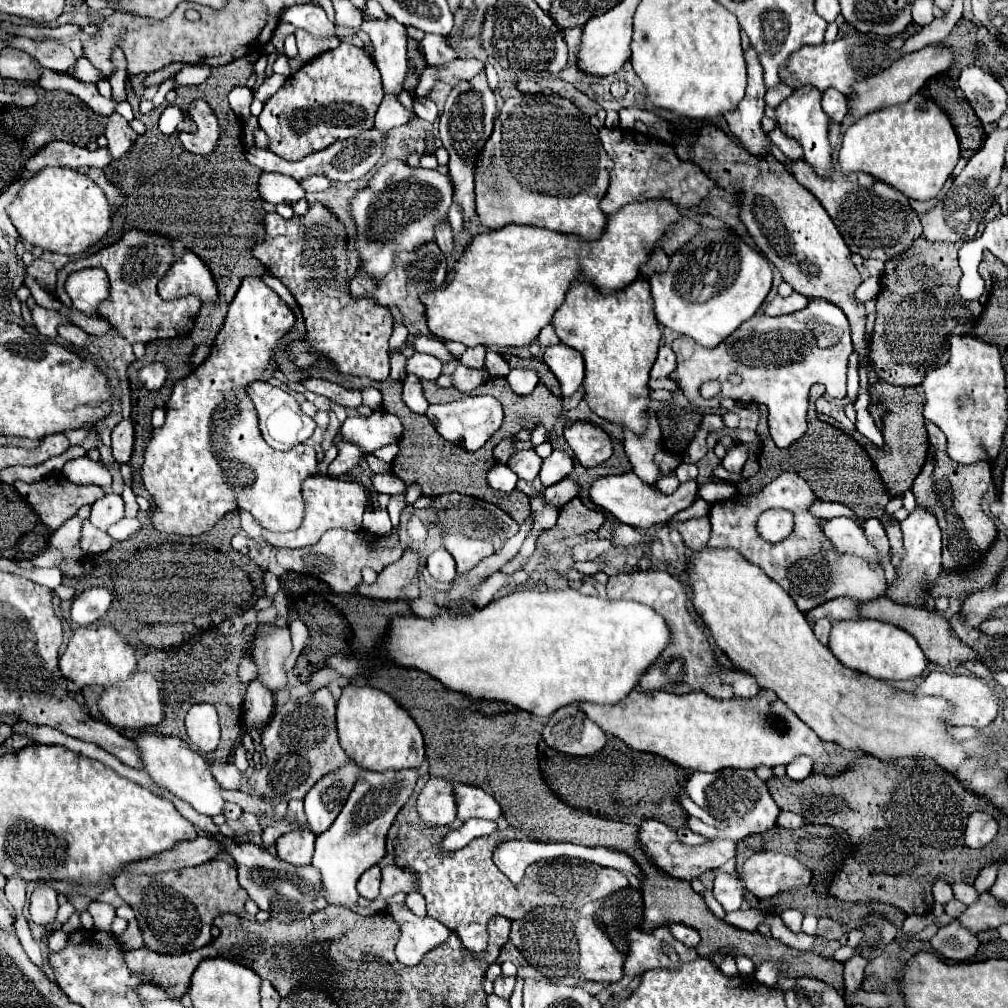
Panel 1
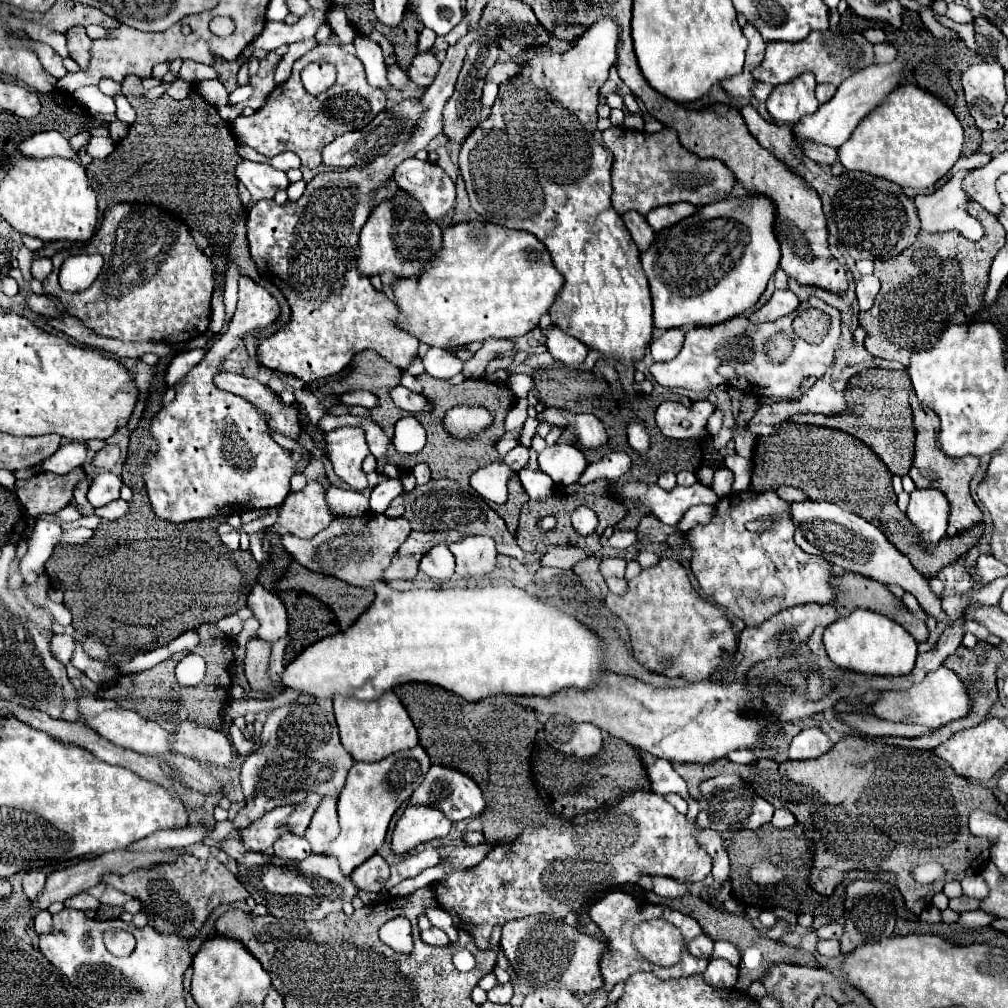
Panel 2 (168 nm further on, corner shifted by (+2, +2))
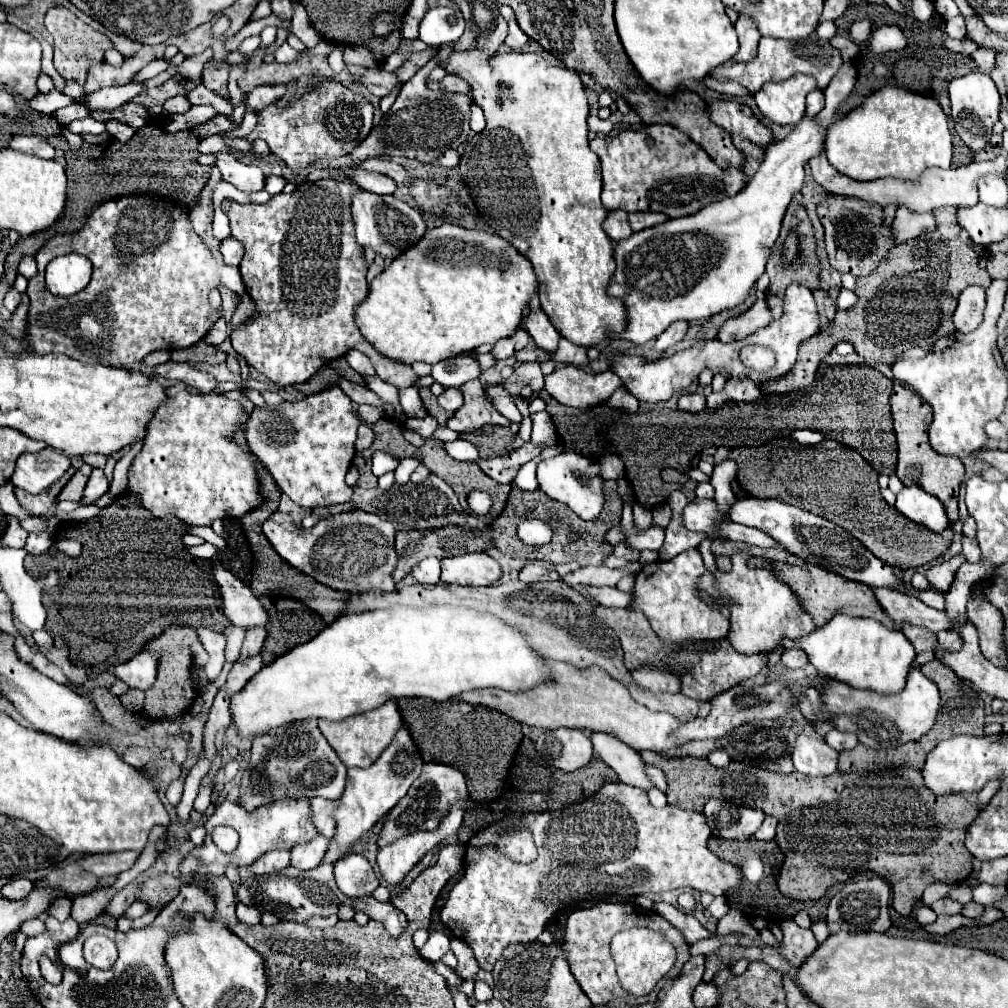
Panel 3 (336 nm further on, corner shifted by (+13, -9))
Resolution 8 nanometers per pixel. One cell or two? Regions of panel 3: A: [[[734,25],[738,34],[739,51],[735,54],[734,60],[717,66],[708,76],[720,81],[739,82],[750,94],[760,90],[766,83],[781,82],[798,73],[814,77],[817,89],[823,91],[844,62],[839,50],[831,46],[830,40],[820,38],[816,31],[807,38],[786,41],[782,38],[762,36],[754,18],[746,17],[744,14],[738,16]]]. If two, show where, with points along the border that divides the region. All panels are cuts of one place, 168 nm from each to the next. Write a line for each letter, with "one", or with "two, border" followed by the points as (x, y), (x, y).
A: two, border (762, 36), (757, 45), (757, 52), (751, 60), (742, 62), (733, 60)

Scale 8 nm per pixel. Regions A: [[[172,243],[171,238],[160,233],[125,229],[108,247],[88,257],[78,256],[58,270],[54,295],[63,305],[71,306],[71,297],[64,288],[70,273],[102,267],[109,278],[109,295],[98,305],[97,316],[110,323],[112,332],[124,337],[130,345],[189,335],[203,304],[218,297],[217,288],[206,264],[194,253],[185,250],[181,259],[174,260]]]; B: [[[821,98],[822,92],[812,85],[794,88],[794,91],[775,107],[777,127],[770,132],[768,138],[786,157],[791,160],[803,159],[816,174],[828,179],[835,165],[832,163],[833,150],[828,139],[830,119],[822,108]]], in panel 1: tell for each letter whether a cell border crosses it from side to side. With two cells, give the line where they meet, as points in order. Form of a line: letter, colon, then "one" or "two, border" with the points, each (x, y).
A: two, border (175, 260), (157, 282), (157, 291), (165, 299), (192, 293), (202, 304)
B: two, border (777, 127), (798, 141), (802, 148), (803, 158)

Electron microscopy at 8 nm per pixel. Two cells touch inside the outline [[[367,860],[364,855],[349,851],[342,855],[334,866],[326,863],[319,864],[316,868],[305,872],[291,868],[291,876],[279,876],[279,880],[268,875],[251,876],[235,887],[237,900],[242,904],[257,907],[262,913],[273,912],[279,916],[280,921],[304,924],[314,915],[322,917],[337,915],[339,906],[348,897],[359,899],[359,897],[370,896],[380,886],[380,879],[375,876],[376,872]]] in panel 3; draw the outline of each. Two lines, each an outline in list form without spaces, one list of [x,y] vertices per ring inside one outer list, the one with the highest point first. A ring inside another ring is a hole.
[[[349,851],[349,853],[342,855],[334,864],[334,877],[338,888],[343,891],[343,894],[352,899],[370,896],[380,886],[380,879],[375,876],[376,872],[367,860],[364,855]]]
[[[319,864],[316,868],[299,872],[291,868],[291,876],[279,876],[279,880],[268,875],[264,877],[251,876],[239,884],[236,889],[237,900],[242,904],[257,907],[262,913],[273,912],[280,921],[298,922],[300,924],[314,915],[328,917],[337,915],[339,906],[348,896],[338,888],[334,877],[333,864]]]

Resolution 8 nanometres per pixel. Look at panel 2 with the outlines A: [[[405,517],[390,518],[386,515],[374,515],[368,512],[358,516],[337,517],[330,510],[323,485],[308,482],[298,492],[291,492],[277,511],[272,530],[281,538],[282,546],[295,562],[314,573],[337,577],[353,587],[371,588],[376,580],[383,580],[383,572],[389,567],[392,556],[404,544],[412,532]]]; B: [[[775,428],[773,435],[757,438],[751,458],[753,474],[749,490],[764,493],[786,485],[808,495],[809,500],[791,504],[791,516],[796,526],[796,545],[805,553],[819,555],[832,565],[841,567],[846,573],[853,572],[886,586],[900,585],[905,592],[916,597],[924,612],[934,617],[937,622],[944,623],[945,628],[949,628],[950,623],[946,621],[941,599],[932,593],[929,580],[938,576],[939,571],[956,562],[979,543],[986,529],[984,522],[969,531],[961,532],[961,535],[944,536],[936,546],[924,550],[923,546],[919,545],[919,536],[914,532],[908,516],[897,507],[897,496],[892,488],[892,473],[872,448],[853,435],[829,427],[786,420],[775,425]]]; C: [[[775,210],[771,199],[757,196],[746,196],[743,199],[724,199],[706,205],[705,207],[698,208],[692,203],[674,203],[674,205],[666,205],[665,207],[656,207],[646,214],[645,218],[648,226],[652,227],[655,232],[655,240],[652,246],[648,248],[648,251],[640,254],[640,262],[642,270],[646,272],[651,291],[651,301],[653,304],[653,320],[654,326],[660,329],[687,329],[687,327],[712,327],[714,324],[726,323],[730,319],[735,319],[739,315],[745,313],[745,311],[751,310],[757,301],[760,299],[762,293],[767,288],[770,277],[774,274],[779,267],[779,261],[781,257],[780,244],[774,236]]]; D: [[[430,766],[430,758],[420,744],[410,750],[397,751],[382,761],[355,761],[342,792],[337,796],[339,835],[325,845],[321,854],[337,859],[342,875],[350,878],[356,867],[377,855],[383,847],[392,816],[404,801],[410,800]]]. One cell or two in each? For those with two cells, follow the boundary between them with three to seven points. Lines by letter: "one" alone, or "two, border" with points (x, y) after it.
A: two, border (335, 516), (332, 522), (310, 538), (299, 538), (292, 534), (280, 537)
B: two, border (809, 500), (834, 502), (838, 506), (855, 512), (872, 522), (928, 580)
C: two, border (699, 210), (677, 221), (672, 226), (655, 233)
D: one

